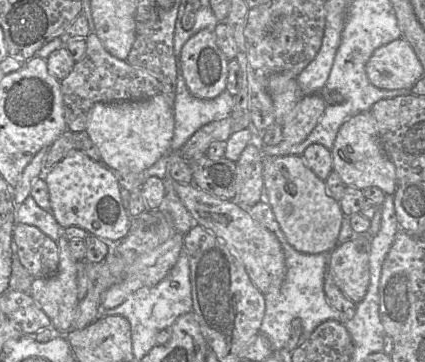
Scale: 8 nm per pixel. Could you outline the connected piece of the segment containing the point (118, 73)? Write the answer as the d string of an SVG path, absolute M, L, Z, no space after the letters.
M90 33L85 40L86 52L84 57L76 62L70 74L60 81L67 128L72 132L79 133L86 130L89 113L98 103L146 100L161 93L161 83L154 74L144 69L133 67L125 60L111 55L94 33Z

